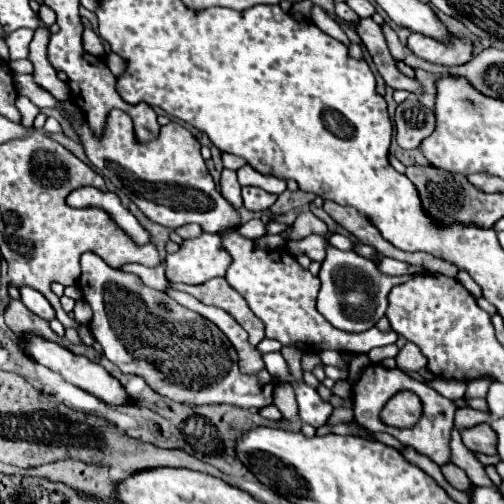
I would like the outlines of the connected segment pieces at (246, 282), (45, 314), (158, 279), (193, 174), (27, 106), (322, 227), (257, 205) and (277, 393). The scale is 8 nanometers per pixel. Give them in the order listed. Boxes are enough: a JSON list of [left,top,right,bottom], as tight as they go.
[[222,233,396,353],[20,287,54,321],[120,263,168,291],[74,109,240,233],[18,97,40,127],[290,211,328,241],[242,187,276,211],[273,383,298,420]]

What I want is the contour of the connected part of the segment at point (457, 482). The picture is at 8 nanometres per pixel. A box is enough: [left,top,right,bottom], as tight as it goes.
[442,463,472,495]

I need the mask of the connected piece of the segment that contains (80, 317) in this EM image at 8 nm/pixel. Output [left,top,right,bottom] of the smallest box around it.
[74,301,92,325]

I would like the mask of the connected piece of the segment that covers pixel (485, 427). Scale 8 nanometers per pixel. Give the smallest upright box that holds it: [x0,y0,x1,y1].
[462,423,496,455]

